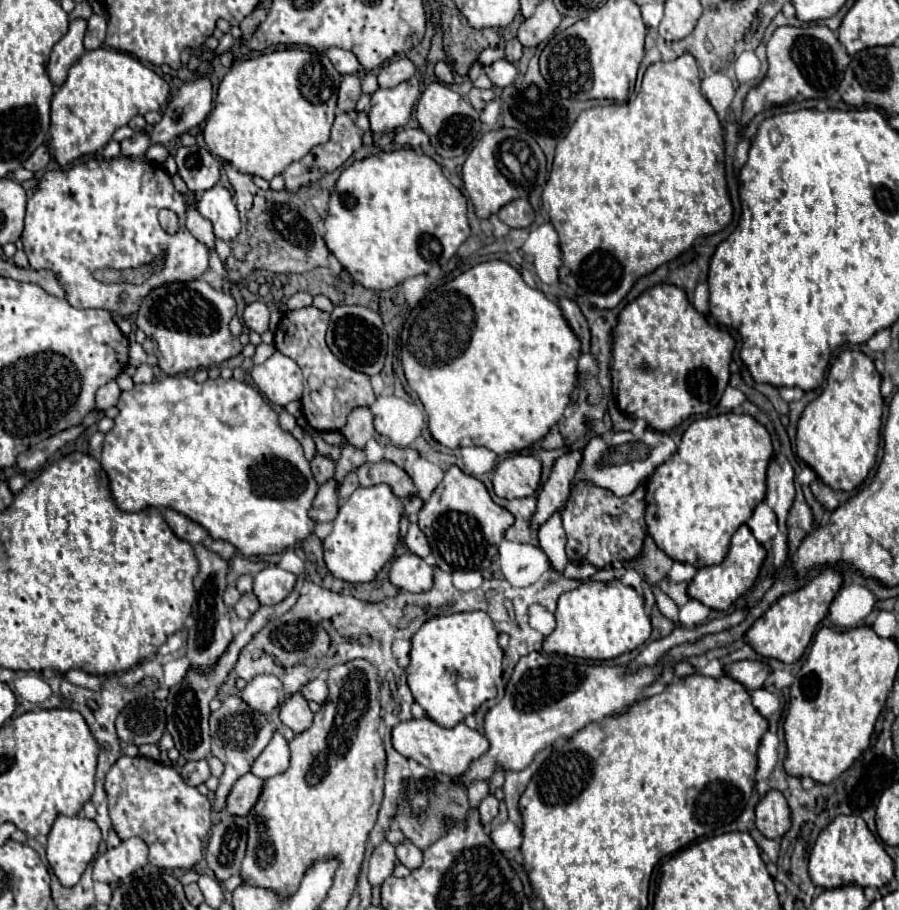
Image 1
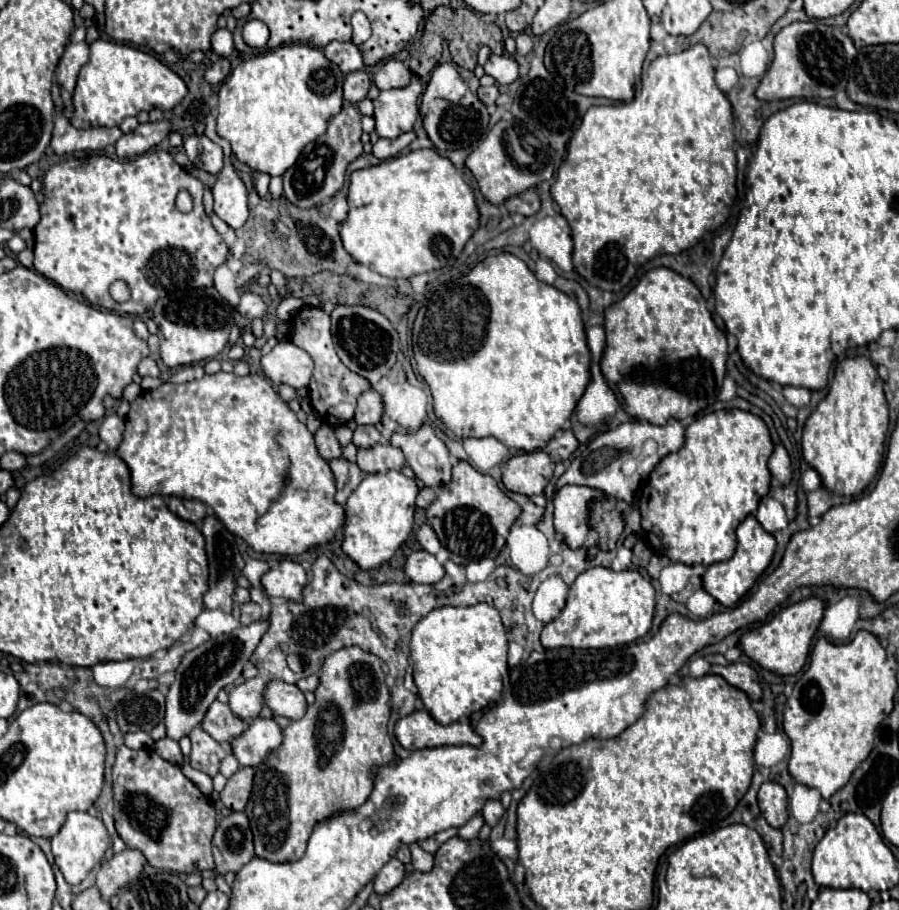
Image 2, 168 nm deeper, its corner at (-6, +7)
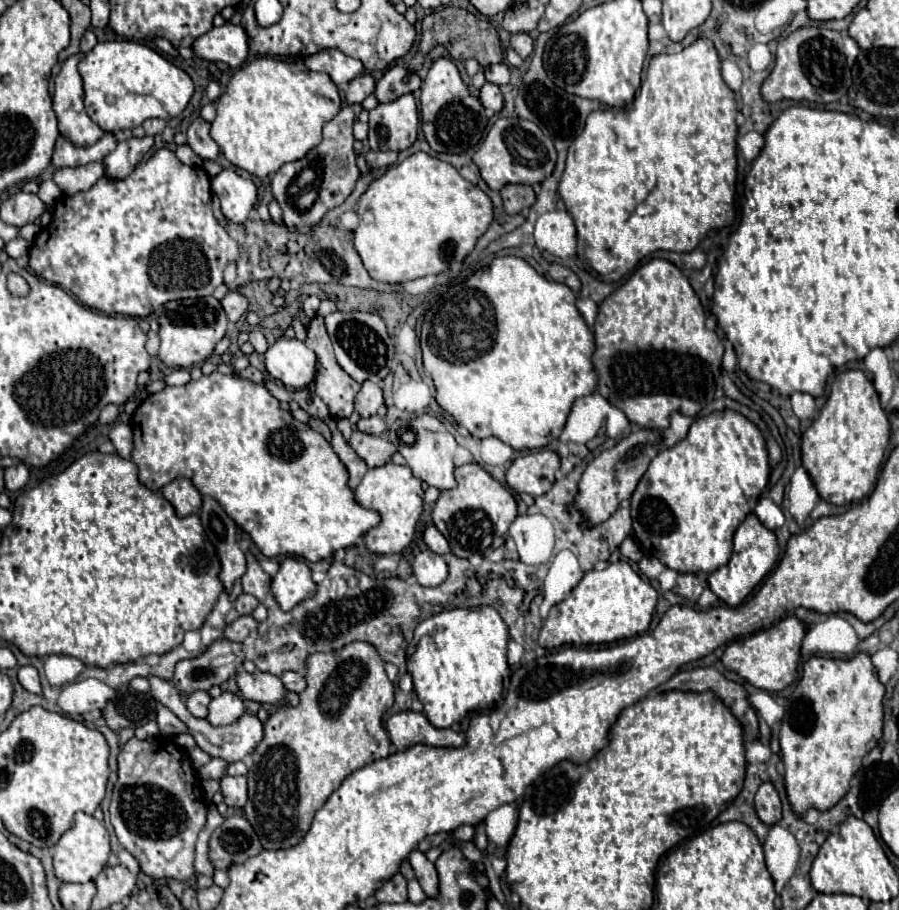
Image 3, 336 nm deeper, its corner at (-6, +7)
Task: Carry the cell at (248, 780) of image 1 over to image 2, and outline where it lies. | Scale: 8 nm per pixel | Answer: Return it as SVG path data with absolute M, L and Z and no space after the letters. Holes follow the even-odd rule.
M241 767L225 785L225 789L219 793L219 799L223 801L223 805L227 809L233 811L243 811L249 795L251 795L251 787L253 787L253 767Z

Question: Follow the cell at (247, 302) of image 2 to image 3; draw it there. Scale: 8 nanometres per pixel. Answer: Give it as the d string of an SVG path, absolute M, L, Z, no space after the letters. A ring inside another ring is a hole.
M237 291L227 293L227 295L221 299L221 303L223 303L223 309L225 309L227 319L229 319L231 323L237 323L237 321L241 319L241 315L247 311L247 299L245 299L241 293L237 293Z

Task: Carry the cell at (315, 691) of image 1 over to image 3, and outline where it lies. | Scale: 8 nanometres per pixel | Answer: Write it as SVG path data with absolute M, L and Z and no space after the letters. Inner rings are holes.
M285 671L285 673L281 675L281 681L283 681L283 685L285 685L287 691L301 693L301 691L305 689L305 679L303 679L303 675L293 673L293 671Z

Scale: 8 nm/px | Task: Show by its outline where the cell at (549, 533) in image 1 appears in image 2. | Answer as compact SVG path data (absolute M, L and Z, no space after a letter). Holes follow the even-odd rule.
M565 485L555 495L555 531L563 537L567 547L579 549L589 533L587 507L591 499L603 499L605 493L581 485Z

